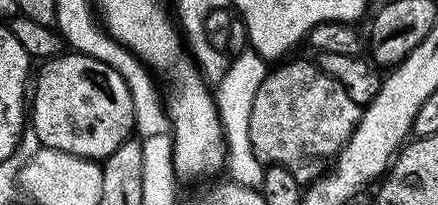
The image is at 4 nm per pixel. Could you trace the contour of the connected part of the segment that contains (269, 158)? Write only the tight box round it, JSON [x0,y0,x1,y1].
[249,60,362,185]

